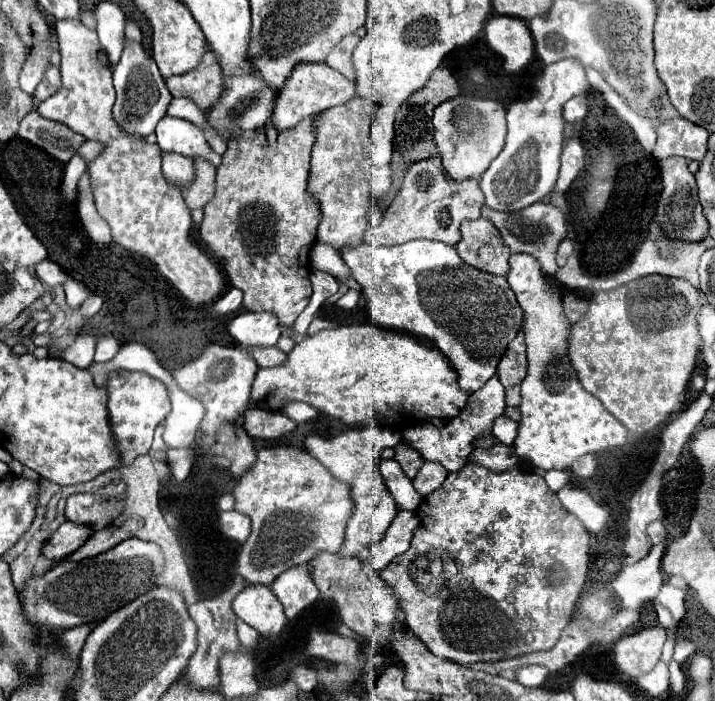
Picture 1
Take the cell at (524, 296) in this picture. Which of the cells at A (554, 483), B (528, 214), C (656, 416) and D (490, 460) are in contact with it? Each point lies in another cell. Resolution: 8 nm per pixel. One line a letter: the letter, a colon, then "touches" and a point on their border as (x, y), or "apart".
A: touches (557, 469)
B: touches (537, 260)
C: touches (584, 387)
D: touches (515, 453)

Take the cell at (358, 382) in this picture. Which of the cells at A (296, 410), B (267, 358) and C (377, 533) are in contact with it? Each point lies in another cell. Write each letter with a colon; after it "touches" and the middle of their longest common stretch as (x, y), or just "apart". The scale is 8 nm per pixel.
A: touches (303, 402)
B: touches (274, 365)
C: touches (377, 424)

